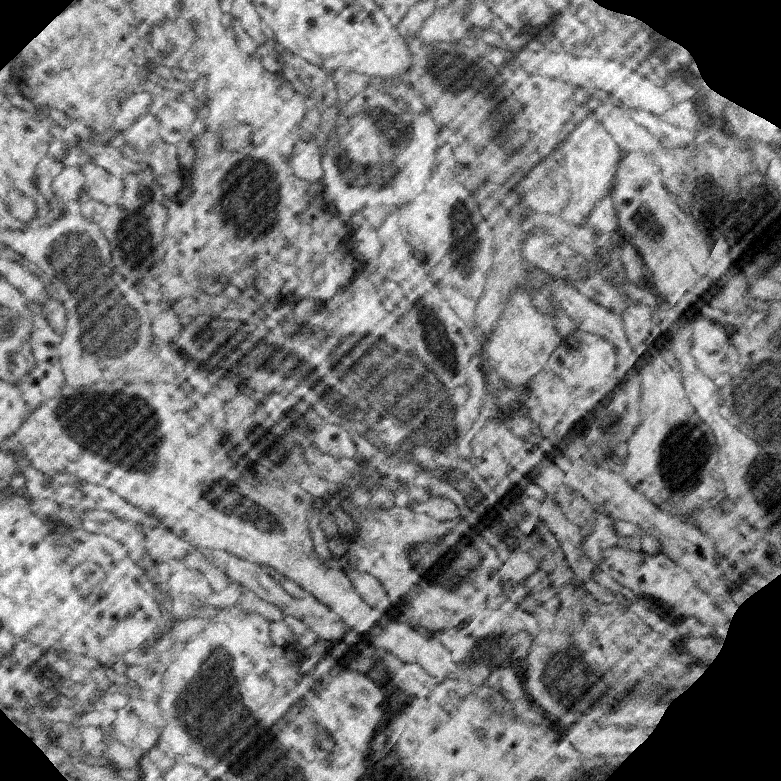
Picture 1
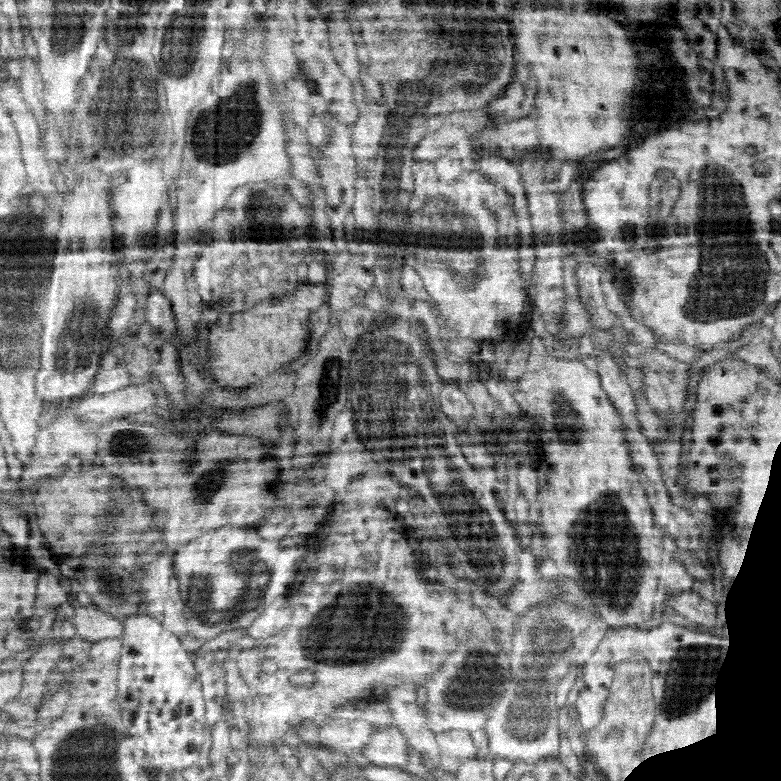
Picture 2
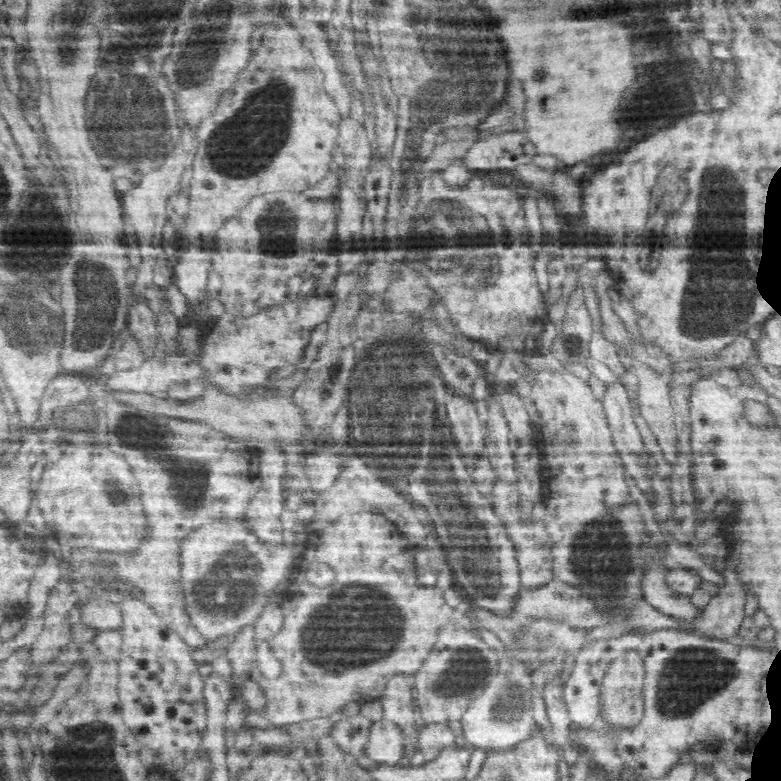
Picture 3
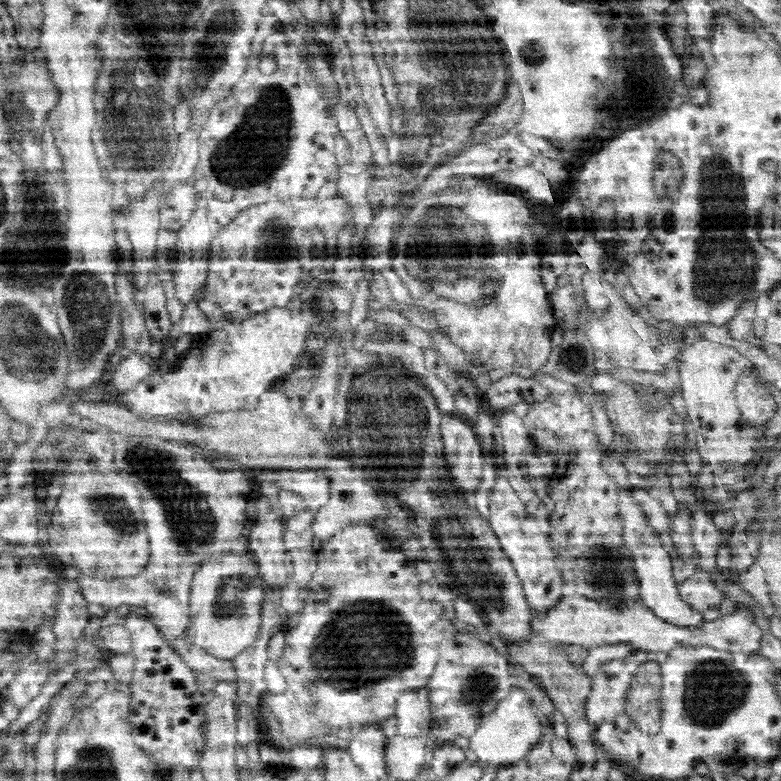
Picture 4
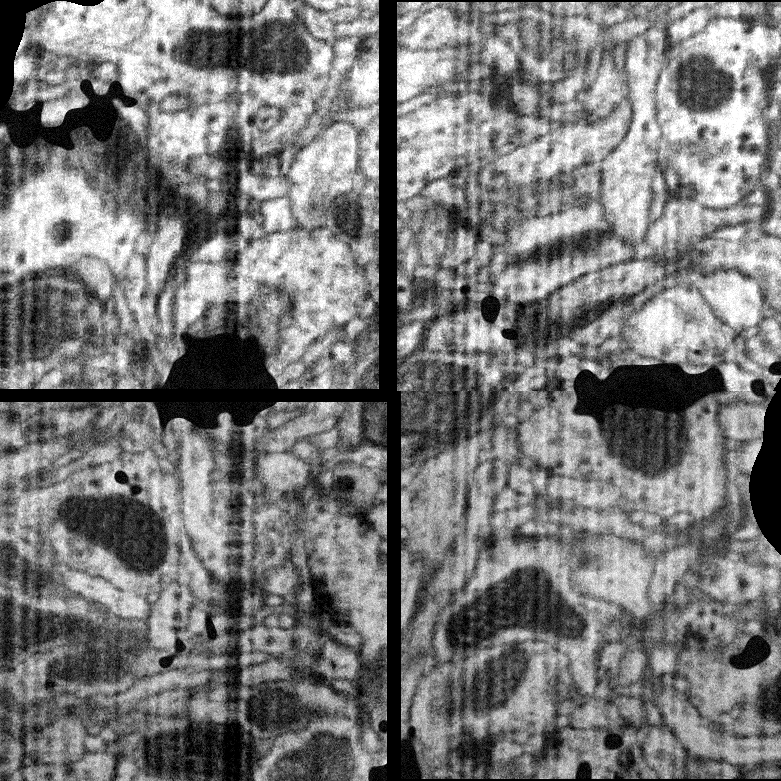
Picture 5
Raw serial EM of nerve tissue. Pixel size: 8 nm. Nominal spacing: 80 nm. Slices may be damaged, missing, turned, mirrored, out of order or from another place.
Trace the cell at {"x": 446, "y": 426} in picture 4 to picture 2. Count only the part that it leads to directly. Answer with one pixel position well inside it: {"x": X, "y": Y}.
{"x": 455, "y": 403}

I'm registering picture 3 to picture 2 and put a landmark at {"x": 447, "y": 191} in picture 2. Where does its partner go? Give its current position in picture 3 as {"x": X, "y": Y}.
{"x": 455, "y": 195}

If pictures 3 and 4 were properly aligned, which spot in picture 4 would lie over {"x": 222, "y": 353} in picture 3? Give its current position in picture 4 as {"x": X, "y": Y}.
{"x": 218, "y": 364}

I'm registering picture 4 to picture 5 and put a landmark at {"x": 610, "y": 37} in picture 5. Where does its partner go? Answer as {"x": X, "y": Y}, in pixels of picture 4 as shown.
{"x": 757, "y": 604}

